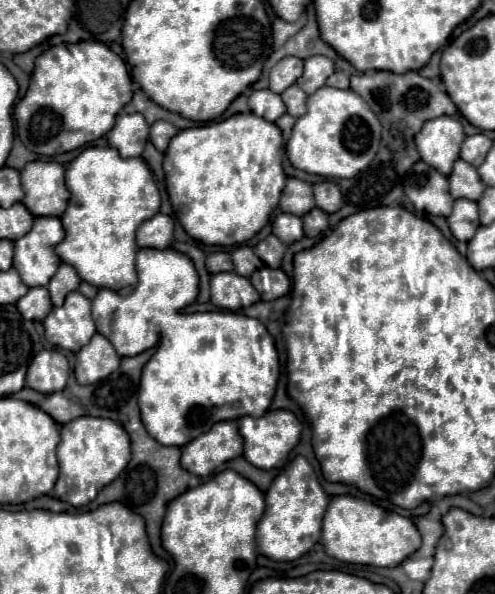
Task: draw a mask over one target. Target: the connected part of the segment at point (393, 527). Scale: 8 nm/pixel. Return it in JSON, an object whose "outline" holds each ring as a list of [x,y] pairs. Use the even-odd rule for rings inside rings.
{"outline":[[[338,495],[332,497],[322,523],[322,545],[326,553],[344,563],[372,565],[372,567],[396,567],[406,557],[420,549],[420,533],[412,519],[386,511],[370,501]]]}

